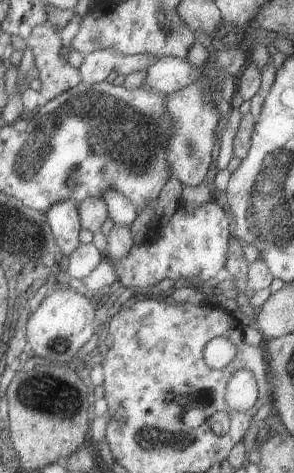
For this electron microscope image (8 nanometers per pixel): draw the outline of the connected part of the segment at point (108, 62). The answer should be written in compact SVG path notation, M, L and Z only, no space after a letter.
M104 48L83 55L82 63L77 70L80 72L82 82L95 84L106 79L112 70L126 76L134 71L146 70L154 61L156 59L153 55L132 54L125 56L110 48Z

